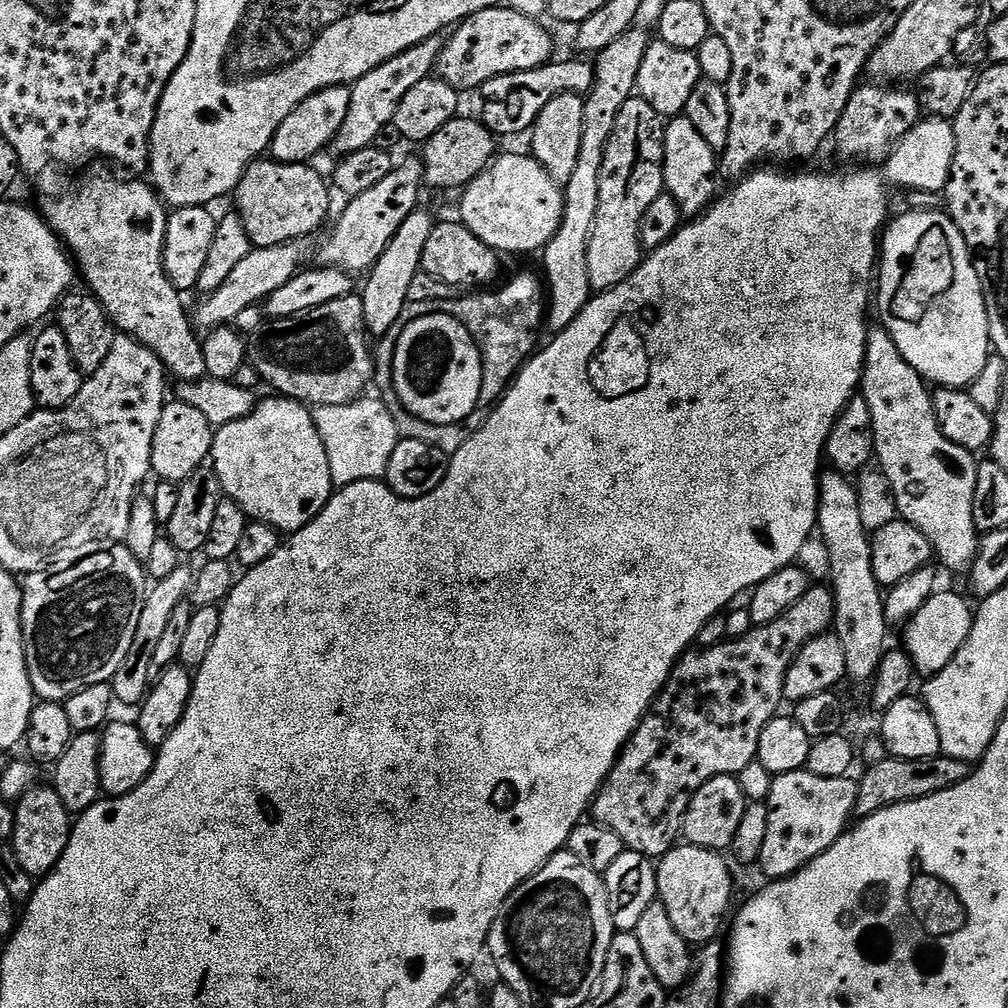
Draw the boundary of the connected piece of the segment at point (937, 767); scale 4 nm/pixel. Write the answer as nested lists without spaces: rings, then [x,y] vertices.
[[[943,754],[921,760],[903,760],[897,756],[888,756],[883,759],[877,764],[870,765],[865,770],[864,777],[859,777],[855,810],[857,817],[878,814],[878,810],[886,810],[895,804],[938,794],[950,786],[963,782],[973,770],[973,765],[969,761],[955,760]]]

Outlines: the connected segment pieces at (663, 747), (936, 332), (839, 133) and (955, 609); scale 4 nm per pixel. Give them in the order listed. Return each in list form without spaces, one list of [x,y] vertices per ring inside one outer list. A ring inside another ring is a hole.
[[[813,586],[808,588],[806,594],[802,594],[802,598],[798,598],[798,602],[794,602],[794,606],[790,606],[790,610],[786,610],[778,618],[774,618],[774,622],[754,626],[744,636],[729,638],[718,646],[685,652],[680,657],[680,661],[674,666],[672,676],[668,680],[666,687],[664,687],[663,692],[657,696],[652,707],[644,715],[644,721],[641,722],[638,730],[628,739],[627,746],[625,746],[623,752],[616,759],[616,765],[613,766],[610,774],[604,779],[604,784],[601,786],[599,794],[592,802],[590,809],[591,819],[595,823],[614,830],[614,834],[618,834],[618,838],[622,838],[625,849],[649,858],[664,856],[671,848],[676,847],[684,831],[684,815],[696,791],[710,778],[714,778],[715,776],[736,776],[747,764],[751,764],[756,760],[758,738],[762,738],[762,730],[766,730],[766,726],[770,721],[776,719],[778,713],[781,711],[780,704],[783,705],[785,703],[784,683],[786,682],[786,674],[790,670],[794,658],[800,653],[802,646],[806,646],[806,642],[825,635],[833,627],[835,619],[836,599],[832,597],[831,587],[824,586],[824,588],[819,588],[819,586]]]
[[[947,211],[908,212],[895,220],[896,217],[887,225],[878,248],[878,291],[874,300],[880,303],[879,323],[894,338],[902,358],[925,381],[946,388],[967,389],[982,374],[982,366],[986,366],[990,355],[988,311],[972,252]]]
[[[868,82],[857,87],[852,93],[850,102],[846,102],[846,110],[838,122],[834,133],[834,140],[840,143],[840,156],[844,160],[857,160],[855,163],[860,166],[880,166],[891,156],[893,148],[910,134],[910,130],[919,124],[922,113],[919,106],[919,98],[915,91],[907,92],[904,86],[877,86]]]
[[[943,590],[933,592],[922,610],[918,610],[918,614],[914,614],[914,618],[903,629],[903,647],[912,657],[917,673],[935,674],[950,663],[954,654],[958,654],[958,650],[962,650],[962,646],[968,641],[973,615],[973,609],[968,609],[967,602],[958,593]]]

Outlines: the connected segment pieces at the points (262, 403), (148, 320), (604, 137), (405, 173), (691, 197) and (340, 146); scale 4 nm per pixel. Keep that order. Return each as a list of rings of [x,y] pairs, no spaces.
[[[272,394],[269,397],[269,400],[261,399],[257,403],[256,409],[246,418],[238,418],[238,422],[223,424],[220,428],[215,429],[210,464],[216,469],[223,495],[235,502],[244,511],[249,521],[257,520],[263,524],[274,526],[282,534],[291,534],[302,530],[302,526],[309,524],[328,505],[328,499],[332,497],[334,491],[330,474],[330,458],[326,458],[326,446],[322,442],[322,434],[318,432],[318,426],[312,417],[313,409],[309,405],[301,404],[298,400],[289,400],[288,397],[279,394]]]
[[[111,167],[91,168],[83,173],[85,176],[81,178],[73,196],[60,196],[42,208],[44,219],[70,253],[82,280],[88,283],[87,291],[99,300],[112,323],[123,335],[133,336],[145,344],[177,381],[205,379],[206,362],[202,359],[201,337],[194,327],[189,309],[188,312],[184,309],[185,297],[170,282],[164,269],[169,209],[151,183],[143,184],[140,178],[123,180],[111,172]]]
[[[633,26],[622,38],[617,38],[613,44],[606,46],[606,50],[595,53],[594,71],[592,74],[592,89],[584,96],[584,109],[582,110],[582,150],[578,150],[578,163],[574,169],[574,175],[570,182],[563,185],[564,214],[562,222],[558,226],[558,234],[550,238],[550,242],[542,250],[544,256],[544,276],[546,281],[546,324],[552,327],[553,333],[566,330],[578,314],[588,305],[594,295],[594,289],[590,282],[590,274],[586,270],[586,254],[590,234],[594,230],[594,218],[598,218],[598,188],[602,178],[602,162],[606,158],[606,146],[610,142],[610,134],[614,134],[614,122],[618,122],[618,110],[626,106],[626,102],[633,99],[638,82],[638,70],[642,67],[642,58],[646,58],[646,50],[650,43],[650,36]]]
[[[423,159],[404,160],[401,164],[399,161],[382,182],[345,203],[348,205],[337,218],[332,233],[320,244],[319,263],[326,268],[341,268],[349,274],[371,272],[386,246],[390,246],[394,234],[398,234],[398,226],[402,226],[402,222],[421,207],[420,191],[425,191],[425,188]]]
[[[681,114],[664,126],[664,191],[674,198],[684,218],[704,215],[718,199],[718,154],[698,134],[694,122]]]
[[[440,36],[418,42],[410,46],[410,50],[382,62],[382,66],[370,70],[370,74],[351,85],[350,111],[347,112],[346,122],[342,122],[342,130],[338,130],[334,141],[337,157],[349,156],[354,154],[354,150],[375,145],[378,134],[382,134],[385,126],[395,121],[398,102],[402,102],[402,98],[406,98],[406,94],[412,87],[418,86],[418,82],[429,79],[435,73],[436,59],[440,57],[444,43]]]

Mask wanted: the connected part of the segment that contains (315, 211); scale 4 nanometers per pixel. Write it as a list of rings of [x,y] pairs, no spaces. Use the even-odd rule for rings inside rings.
[[[261,158],[249,164],[235,190],[234,201],[235,211],[250,234],[253,248],[269,248],[312,238],[323,226],[332,208],[333,193],[329,181],[325,177],[324,181],[312,167],[311,163],[283,164],[271,158]]]

